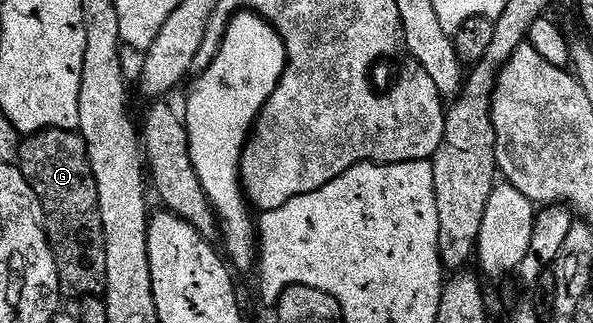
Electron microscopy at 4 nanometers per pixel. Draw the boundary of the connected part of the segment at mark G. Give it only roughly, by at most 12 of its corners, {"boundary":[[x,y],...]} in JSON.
{"boundary":[[80,132],[16,159],[45,211],[66,297],[100,297],[107,246]]}

